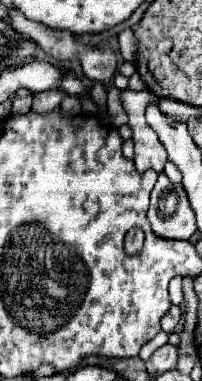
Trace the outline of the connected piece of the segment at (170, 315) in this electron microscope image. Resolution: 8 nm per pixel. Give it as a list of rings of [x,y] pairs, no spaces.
[[[172,305],[169,311],[163,316],[160,322],[161,330],[167,334],[174,331],[182,317],[181,309],[178,305]]]

